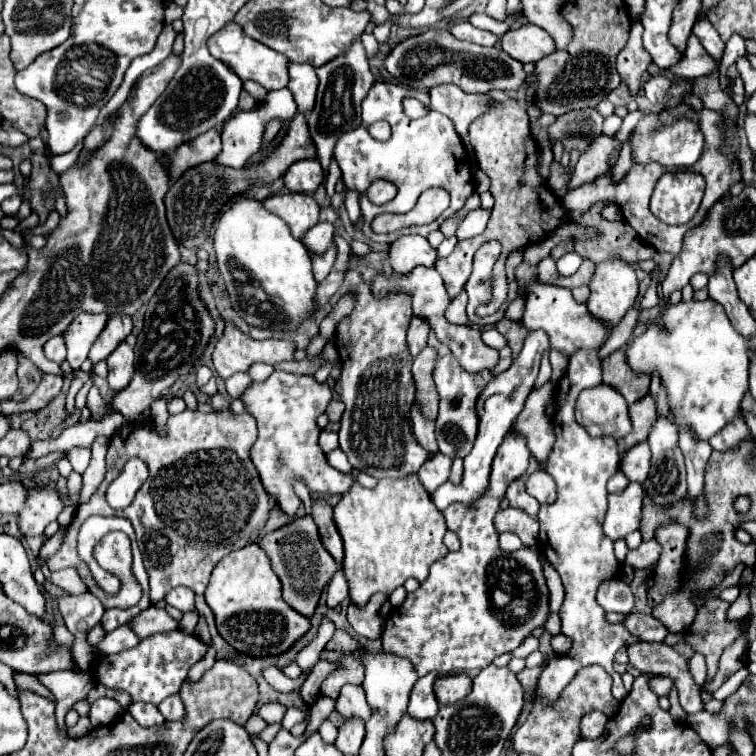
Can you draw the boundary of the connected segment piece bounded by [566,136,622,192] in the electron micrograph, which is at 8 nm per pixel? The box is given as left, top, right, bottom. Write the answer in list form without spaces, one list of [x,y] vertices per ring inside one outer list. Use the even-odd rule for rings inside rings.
[[[600,136],[600,140],[596,140],[596,144],[592,144],[592,148],[588,148],[586,154],[580,156],[578,164],[574,166],[572,178],[566,186],[566,192],[572,192],[580,186],[584,186],[588,180],[598,180],[598,176],[610,172],[610,156],[614,154],[614,150],[620,150],[622,142],[616,138],[608,138],[608,136]]]

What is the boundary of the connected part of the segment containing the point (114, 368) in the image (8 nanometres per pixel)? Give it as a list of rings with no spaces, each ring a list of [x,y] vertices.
[[[124,340],[106,360],[108,360],[108,370],[110,370],[108,372],[110,388],[114,392],[118,392],[120,388],[124,388],[124,384],[128,384],[128,380],[132,380],[132,372],[134,372],[134,364],[136,364],[134,348]]]

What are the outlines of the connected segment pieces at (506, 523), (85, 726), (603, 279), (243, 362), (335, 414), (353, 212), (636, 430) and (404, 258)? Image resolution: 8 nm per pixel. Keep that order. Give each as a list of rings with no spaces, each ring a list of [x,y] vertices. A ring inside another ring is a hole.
[[[504,508],[496,514],[496,530],[502,532],[514,532],[520,536],[524,546],[536,546],[536,536],[538,536],[538,520],[528,516],[520,508]]]
[[[80,716],[78,722],[76,722],[76,726],[74,726],[74,728],[68,728],[68,736],[72,736],[72,738],[80,738],[80,736],[86,736],[90,730],[92,730],[90,720],[88,720],[86,716]]]
[[[608,260],[596,266],[590,290],[592,294],[586,304],[588,312],[592,312],[596,320],[608,324],[608,328],[616,328],[636,302],[636,272],[622,260]]]
[[[226,322],[224,336],[216,344],[212,354],[218,378],[226,380],[236,372],[248,372],[256,362],[278,364],[284,360],[294,360],[296,342],[294,340],[254,340],[242,334],[232,322]]]
[[[332,400],[326,408],[326,414],[328,414],[330,422],[338,422],[342,418],[342,412],[344,412],[344,404],[340,400]]]
[[[348,190],[346,192],[346,212],[348,212],[348,216],[350,216],[350,220],[352,220],[352,224],[356,226],[358,224],[358,220],[360,220],[360,206],[358,206],[358,192],[352,192],[352,190]]]
[[[646,394],[644,398],[640,398],[638,402],[630,404],[630,418],[632,418],[632,432],[628,436],[624,436],[622,440],[618,440],[620,444],[620,456],[624,456],[624,452],[628,448],[632,448],[638,442],[644,442],[648,438],[648,432],[652,428],[652,420],[656,420],[656,398],[652,394]]]
[[[402,236],[390,244],[390,264],[396,274],[408,274],[416,266],[434,266],[436,248],[424,236]]]

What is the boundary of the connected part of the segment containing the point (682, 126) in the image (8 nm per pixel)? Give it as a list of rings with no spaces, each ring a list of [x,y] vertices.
[[[644,114],[636,124],[636,128],[630,132],[630,146],[632,146],[632,162],[636,164],[656,162],[662,166],[688,168],[704,152],[704,134],[700,130],[698,120],[694,118],[680,118],[672,124],[662,124],[660,114]]]

